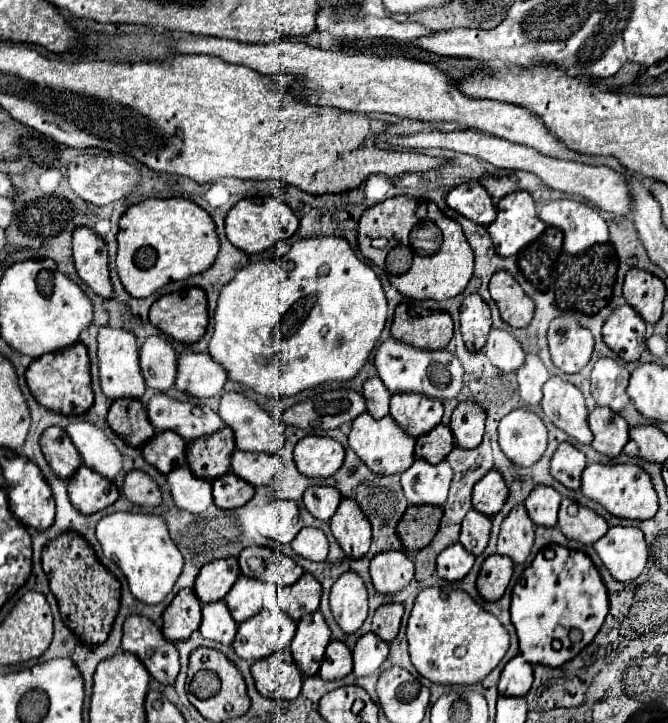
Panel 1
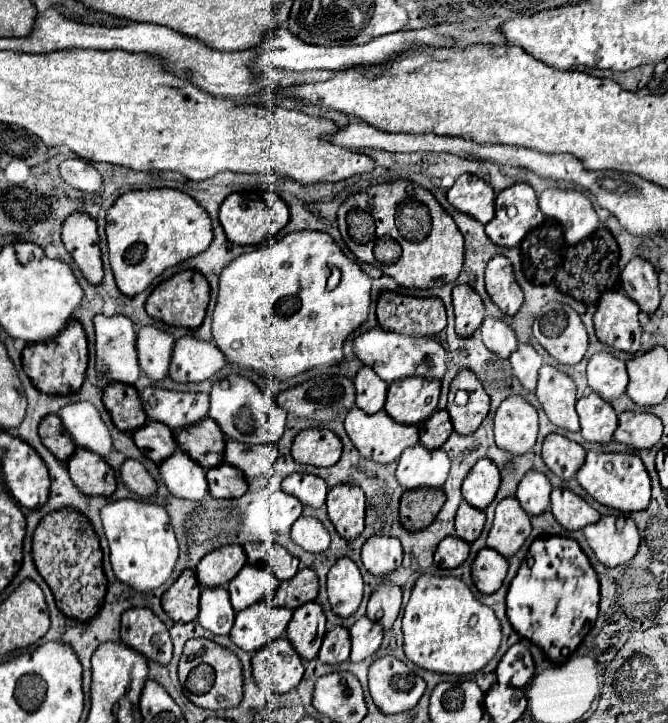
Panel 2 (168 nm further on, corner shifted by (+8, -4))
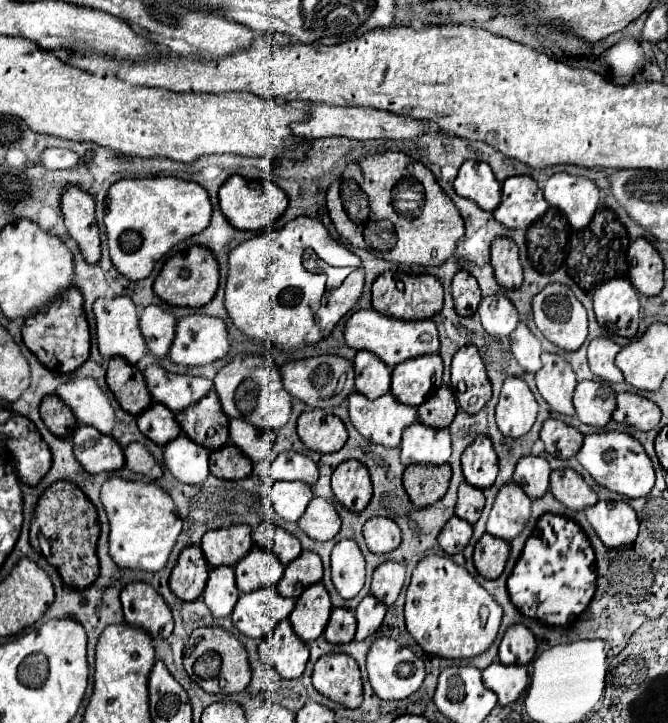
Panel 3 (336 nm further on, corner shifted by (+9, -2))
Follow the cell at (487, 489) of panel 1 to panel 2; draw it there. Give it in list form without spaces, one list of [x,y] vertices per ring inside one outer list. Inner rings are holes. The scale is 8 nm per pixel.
[[[479,458],[463,482],[463,498],[477,506],[487,508],[499,488],[499,468],[489,458]]]

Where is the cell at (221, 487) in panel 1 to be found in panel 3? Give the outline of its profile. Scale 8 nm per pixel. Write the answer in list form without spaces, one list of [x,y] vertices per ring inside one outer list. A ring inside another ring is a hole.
[[[226,444],[220,450],[214,450],[210,454],[210,474],[216,478],[228,478],[228,480],[242,480],[250,476],[252,462],[232,444]]]

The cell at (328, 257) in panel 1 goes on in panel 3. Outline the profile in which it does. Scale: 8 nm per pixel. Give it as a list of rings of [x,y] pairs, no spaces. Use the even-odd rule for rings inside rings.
[[[300,216],[300,218],[290,220],[284,228],[272,230],[266,234],[258,234],[258,236],[242,242],[240,246],[236,246],[232,250],[230,260],[228,260],[228,280],[226,280],[224,306],[226,306],[226,312],[232,318],[234,326],[246,338],[256,340],[256,342],[270,342],[276,350],[290,354],[290,352],[302,350],[306,346],[314,346],[322,338],[326,338],[326,334],[332,334],[338,320],[358,304],[362,290],[364,290],[364,268],[362,268],[362,272],[360,272],[360,268],[362,268],[360,258],[356,254],[352,254],[350,250],[346,250],[342,244],[338,244],[334,238],[330,238],[328,230],[322,226],[320,220]],[[306,248],[312,248],[322,260],[326,260],[332,266],[354,266],[356,268],[330,294],[330,300],[326,306],[320,300],[325,293],[327,276],[323,273],[310,272],[304,266]]]

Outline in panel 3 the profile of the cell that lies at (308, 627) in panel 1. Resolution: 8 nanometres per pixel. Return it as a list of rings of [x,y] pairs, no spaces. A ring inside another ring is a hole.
[[[318,582],[308,586],[308,590],[304,590],[304,594],[296,600],[296,606],[288,620],[300,640],[312,642],[312,638],[322,636],[330,612],[332,612],[330,596],[322,582]]]

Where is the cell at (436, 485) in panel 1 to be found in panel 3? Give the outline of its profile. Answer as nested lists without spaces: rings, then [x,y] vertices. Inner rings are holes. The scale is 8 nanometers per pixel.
[[[420,422],[408,426],[402,434],[402,464],[406,466],[442,466],[450,458],[448,428],[434,430]]]

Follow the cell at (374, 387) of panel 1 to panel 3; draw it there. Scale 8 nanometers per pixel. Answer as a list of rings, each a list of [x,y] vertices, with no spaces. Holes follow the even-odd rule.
[[[360,350],[354,358],[356,392],[366,398],[380,398],[390,392],[390,368],[374,358],[374,354]]]

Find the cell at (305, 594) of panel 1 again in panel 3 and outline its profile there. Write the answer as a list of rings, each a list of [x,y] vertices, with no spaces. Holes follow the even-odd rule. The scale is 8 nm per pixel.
[[[302,552],[290,566],[286,566],[282,580],[278,582],[278,592],[288,598],[298,598],[308,586],[322,580],[322,562],[312,552]]]

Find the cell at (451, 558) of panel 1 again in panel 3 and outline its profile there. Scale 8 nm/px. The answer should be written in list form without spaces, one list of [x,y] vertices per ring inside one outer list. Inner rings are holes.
[[[454,516],[448,520],[442,534],[438,536],[438,544],[448,556],[452,556],[452,554],[462,552],[468,546],[470,538],[472,538],[472,526]]]

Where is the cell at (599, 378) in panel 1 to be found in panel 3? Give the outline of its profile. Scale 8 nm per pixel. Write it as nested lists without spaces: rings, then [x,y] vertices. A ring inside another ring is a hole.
[[[596,338],[588,346],[588,364],[590,370],[604,382],[614,384],[614,382],[624,382],[622,372],[614,364],[616,354],[620,352],[620,346],[614,344],[610,338]]]

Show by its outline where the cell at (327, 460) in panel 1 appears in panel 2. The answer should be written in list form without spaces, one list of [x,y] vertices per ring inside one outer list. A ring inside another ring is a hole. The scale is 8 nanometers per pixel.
[[[301,430],[295,440],[291,454],[301,464],[313,466],[333,466],[341,456],[341,440],[331,430]]]

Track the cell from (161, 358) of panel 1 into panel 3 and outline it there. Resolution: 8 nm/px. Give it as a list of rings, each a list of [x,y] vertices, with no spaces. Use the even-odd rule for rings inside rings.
[[[146,306],[140,318],[140,330],[146,340],[148,352],[156,358],[164,358],[172,346],[176,318],[160,306]]]

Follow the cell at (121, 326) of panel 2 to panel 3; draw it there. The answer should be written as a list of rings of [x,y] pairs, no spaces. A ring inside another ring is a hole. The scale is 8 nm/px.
[[[118,296],[118,298],[100,298],[94,302],[94,316],[96,316],[96,328],[98,328],[98,348],[104,358],[114,358],[120,356],[124,358],[130,366],[138,364],[138,360],[146,352],[144,338],[138,328],[138,312],[134,302],[128,296]]]

